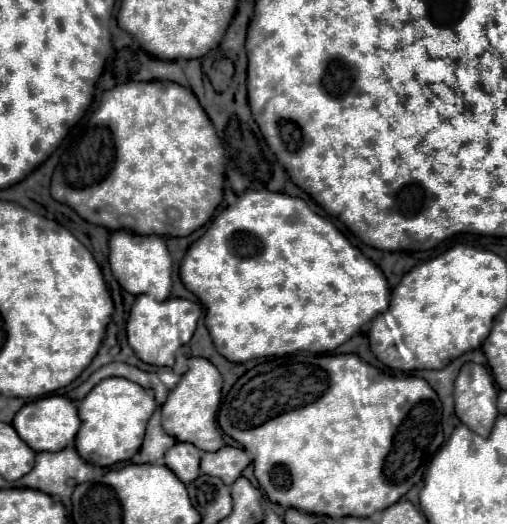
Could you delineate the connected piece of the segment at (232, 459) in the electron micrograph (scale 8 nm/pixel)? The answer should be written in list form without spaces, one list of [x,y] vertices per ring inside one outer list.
[[[221,447],[215,453],[203,453],[201,473],[219,477],[225,485],[233,485],[241,471],[249,465],[249,457],[239,447]]]

